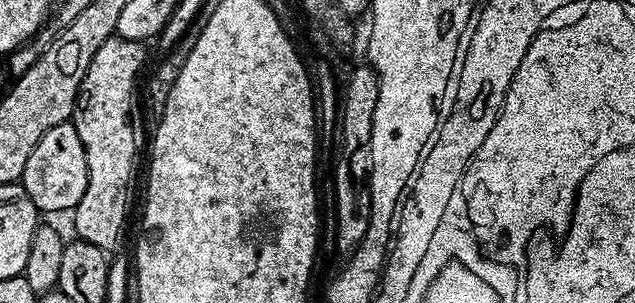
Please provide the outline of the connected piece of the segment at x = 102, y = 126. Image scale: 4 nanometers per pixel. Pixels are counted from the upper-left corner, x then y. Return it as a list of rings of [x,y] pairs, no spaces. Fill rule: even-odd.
[[[109,36],[90,58],[90,66],[80,83],[71,123],[82,138],[86,150],[88,181],[86,194],[74,209],[75,235],[94,246],[111,250],[124,228],[128,216],[128,195],[132,192],[132,175],[136,172],[136,120],[132,117],[132,91],[136,75],[144,64],[145,45],[138,40]]]

